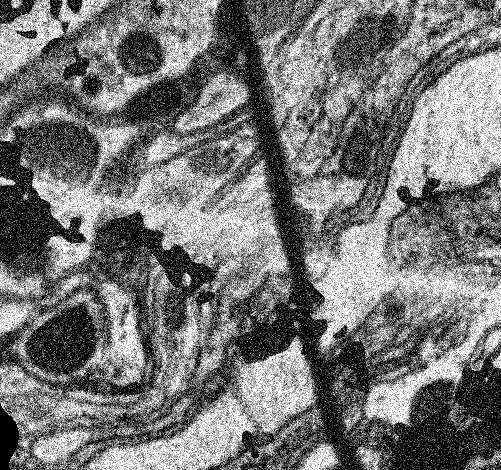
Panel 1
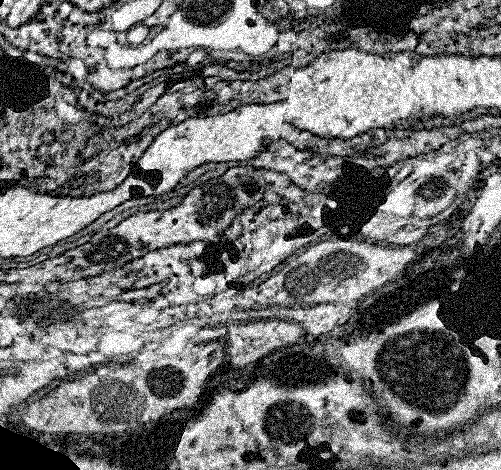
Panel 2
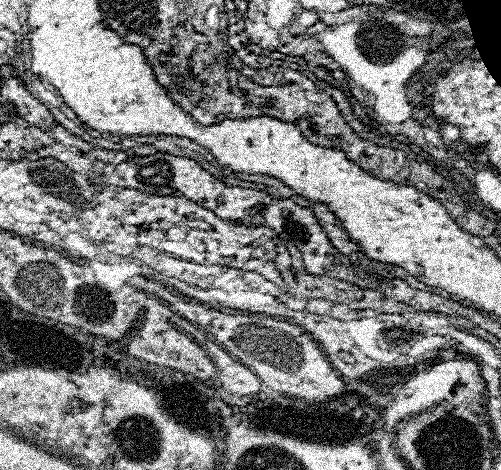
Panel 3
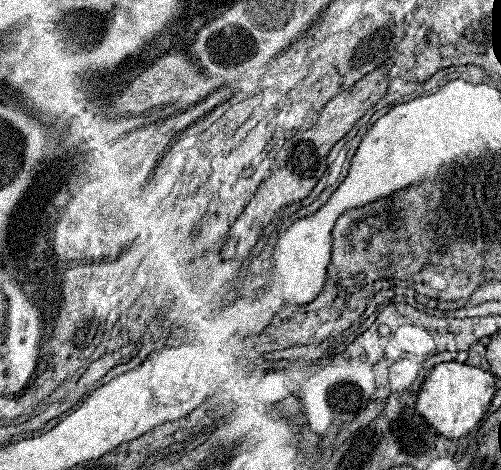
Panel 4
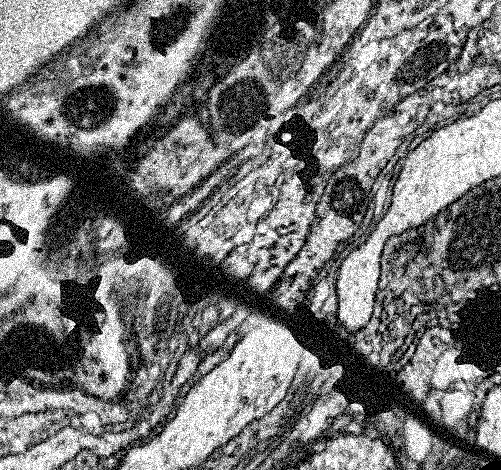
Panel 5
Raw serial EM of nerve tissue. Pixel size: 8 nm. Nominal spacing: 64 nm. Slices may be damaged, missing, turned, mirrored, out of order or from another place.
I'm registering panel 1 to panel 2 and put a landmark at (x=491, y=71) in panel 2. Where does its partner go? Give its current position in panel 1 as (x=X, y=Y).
(x=176, y=468)

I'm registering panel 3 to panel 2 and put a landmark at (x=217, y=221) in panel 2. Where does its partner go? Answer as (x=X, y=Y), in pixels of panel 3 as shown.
(x=241, y=223)

